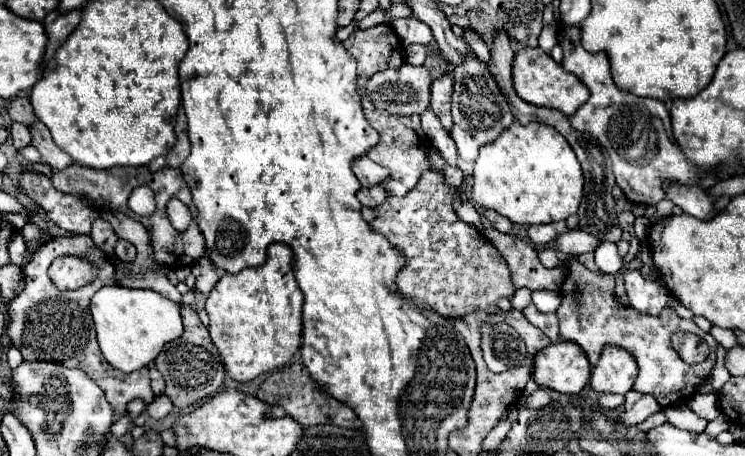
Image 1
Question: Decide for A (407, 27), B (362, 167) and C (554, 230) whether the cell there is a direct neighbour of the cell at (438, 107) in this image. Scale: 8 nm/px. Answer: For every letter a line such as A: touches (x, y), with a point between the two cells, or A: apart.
A: apart
B: apart
C: apart

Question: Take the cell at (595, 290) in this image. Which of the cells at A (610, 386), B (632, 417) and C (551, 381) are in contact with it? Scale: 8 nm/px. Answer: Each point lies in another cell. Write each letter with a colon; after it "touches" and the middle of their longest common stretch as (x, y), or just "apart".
A: touches (628, 355)
B: touches (649, 395)
C: touches (580, 350)

